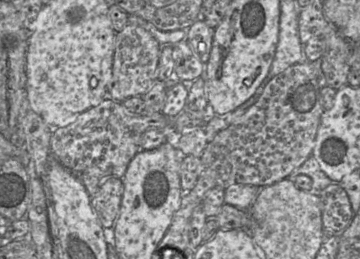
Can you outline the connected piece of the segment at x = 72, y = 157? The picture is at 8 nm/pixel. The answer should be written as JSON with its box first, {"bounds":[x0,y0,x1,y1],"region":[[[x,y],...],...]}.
{"bounds":[50,99,170,197],"region":[[[105,99],[82,112],[71,124],[52,132],[50,156],[75,175],[93,197],[108,177],[122,179],[129,162],[141,150],[141,136],[146,130],[169,128],[170,124],[170,118],[162,112],[140,115],[129,111],[121,102]]]}

